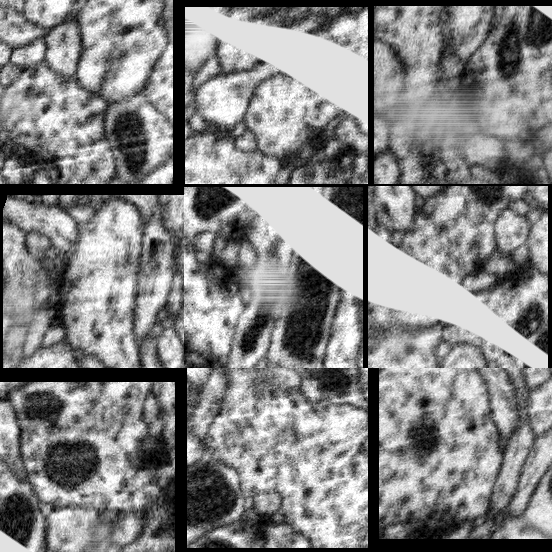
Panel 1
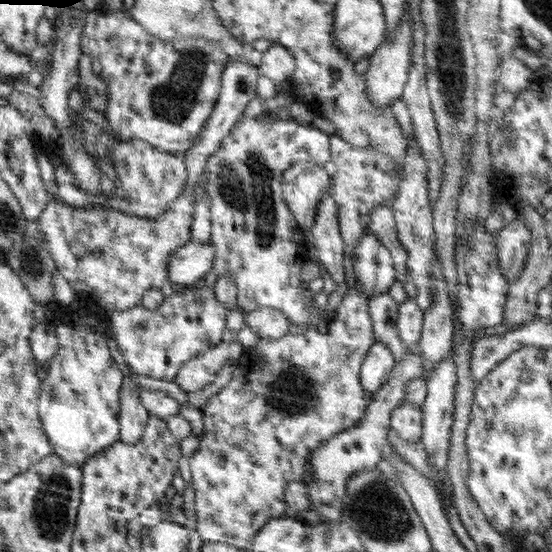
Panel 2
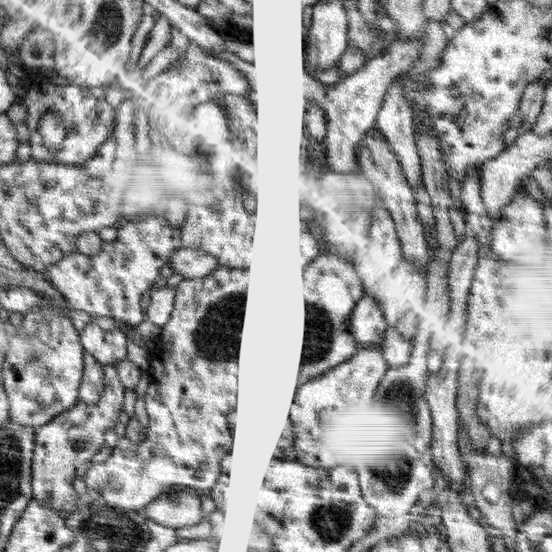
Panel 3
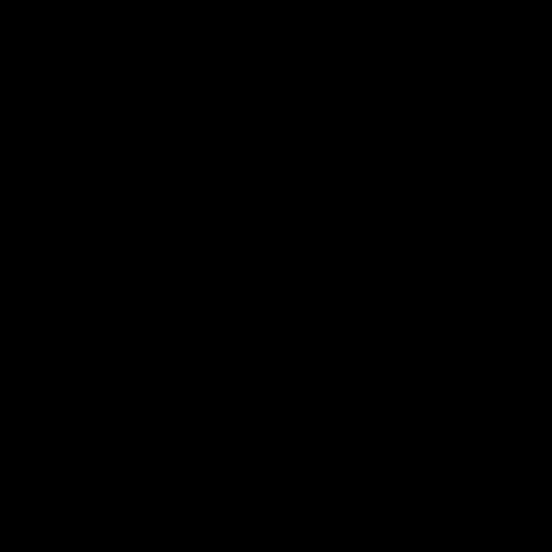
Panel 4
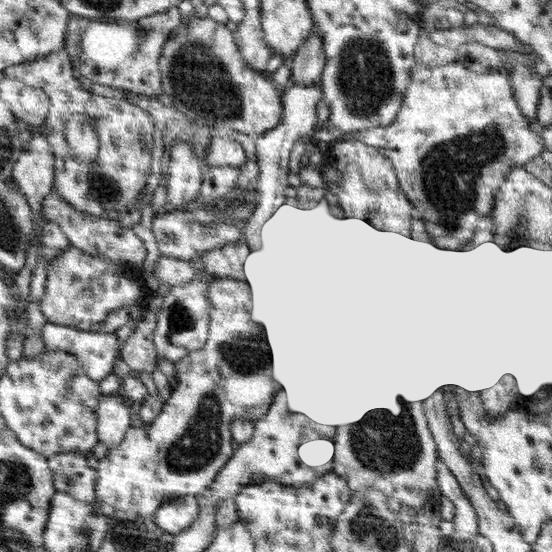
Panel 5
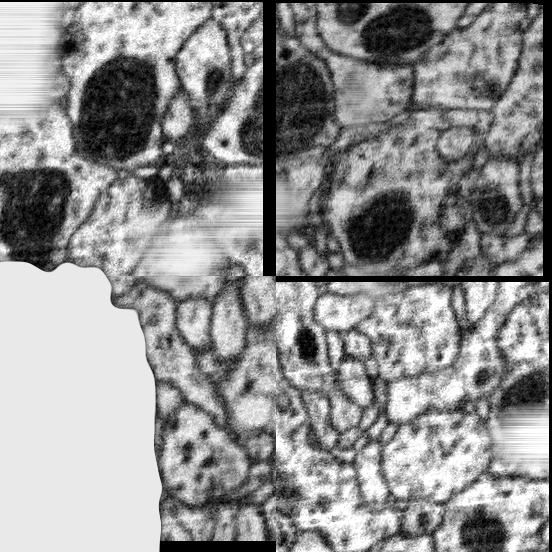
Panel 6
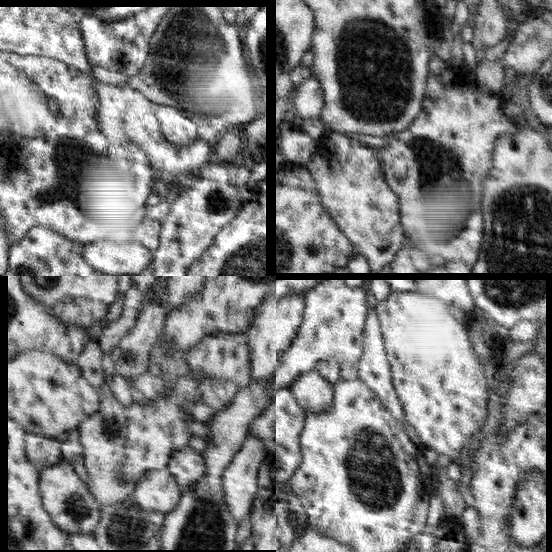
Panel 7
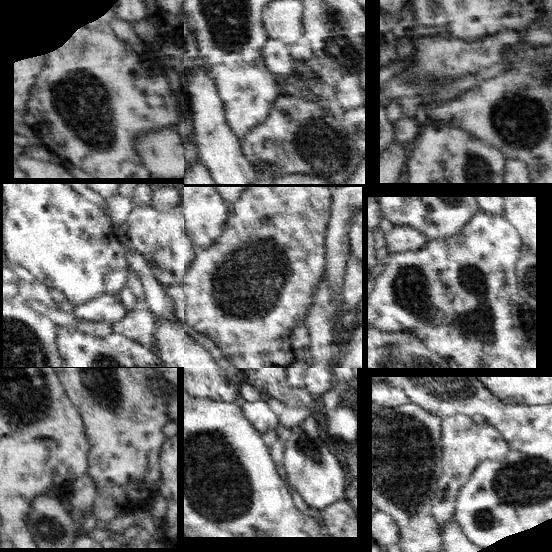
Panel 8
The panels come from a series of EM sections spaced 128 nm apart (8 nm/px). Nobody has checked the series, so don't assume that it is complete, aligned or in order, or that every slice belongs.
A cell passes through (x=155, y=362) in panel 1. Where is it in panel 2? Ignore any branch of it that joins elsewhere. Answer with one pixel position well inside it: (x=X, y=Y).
(x=338, y=459)

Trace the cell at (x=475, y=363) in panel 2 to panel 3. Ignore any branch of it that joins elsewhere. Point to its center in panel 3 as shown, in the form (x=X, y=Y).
(x=521, y=238)

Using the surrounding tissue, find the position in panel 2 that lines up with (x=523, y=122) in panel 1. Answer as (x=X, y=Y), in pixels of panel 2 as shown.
(x=249, y=292)

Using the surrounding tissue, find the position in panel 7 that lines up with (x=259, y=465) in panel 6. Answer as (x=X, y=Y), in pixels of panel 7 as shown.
(x=228, y=432)

